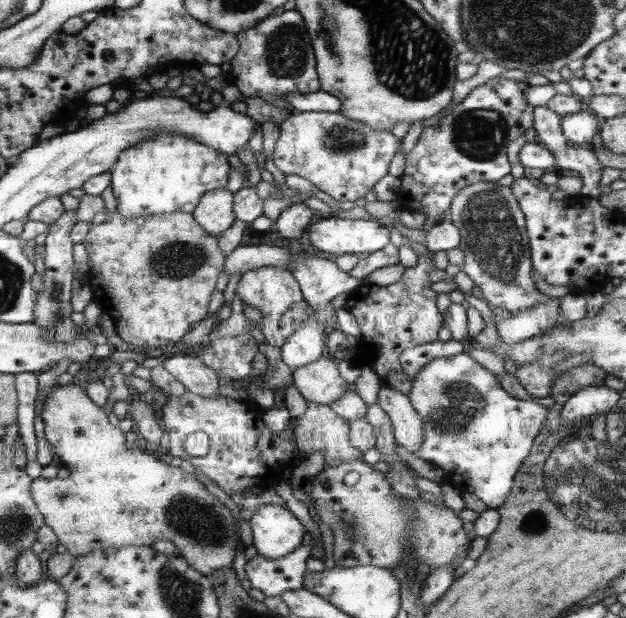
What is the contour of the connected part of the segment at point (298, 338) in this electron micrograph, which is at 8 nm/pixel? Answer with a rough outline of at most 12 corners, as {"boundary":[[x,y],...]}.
{"boundary":[[314,314],[280,348],[293,370],[326,355],[325,328]]}

